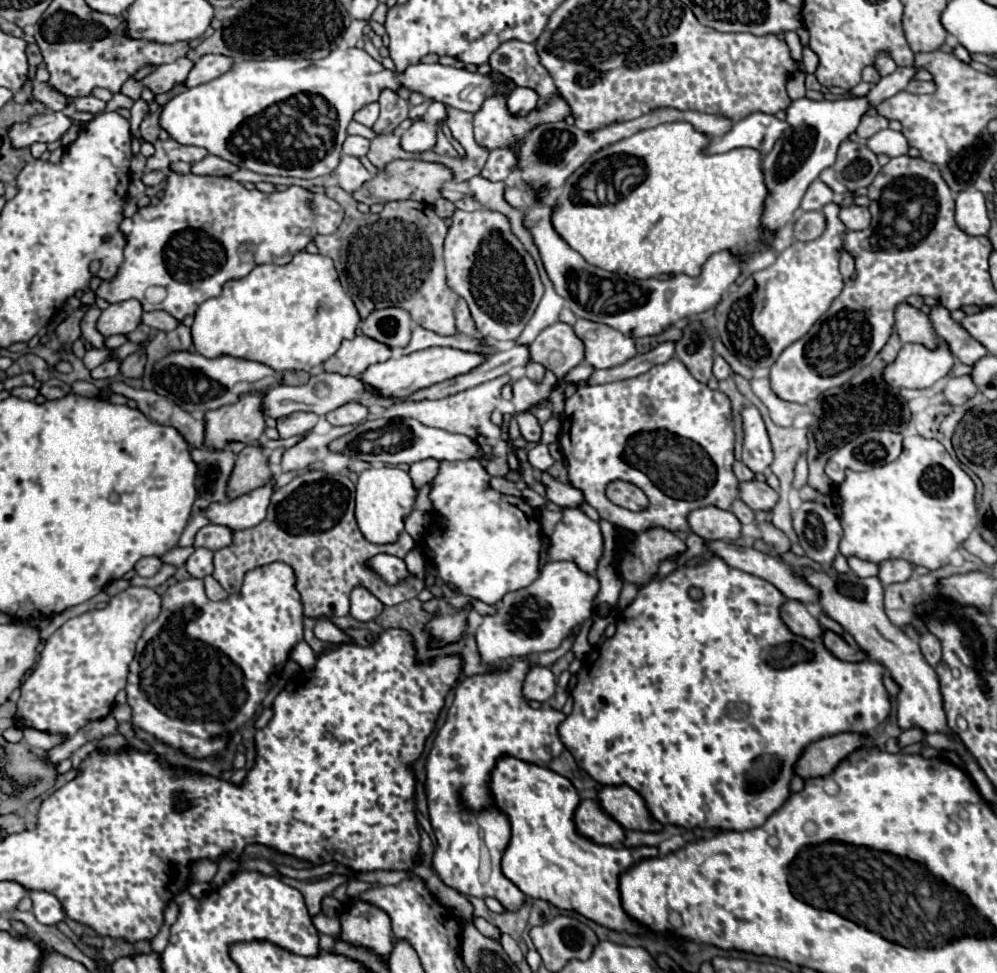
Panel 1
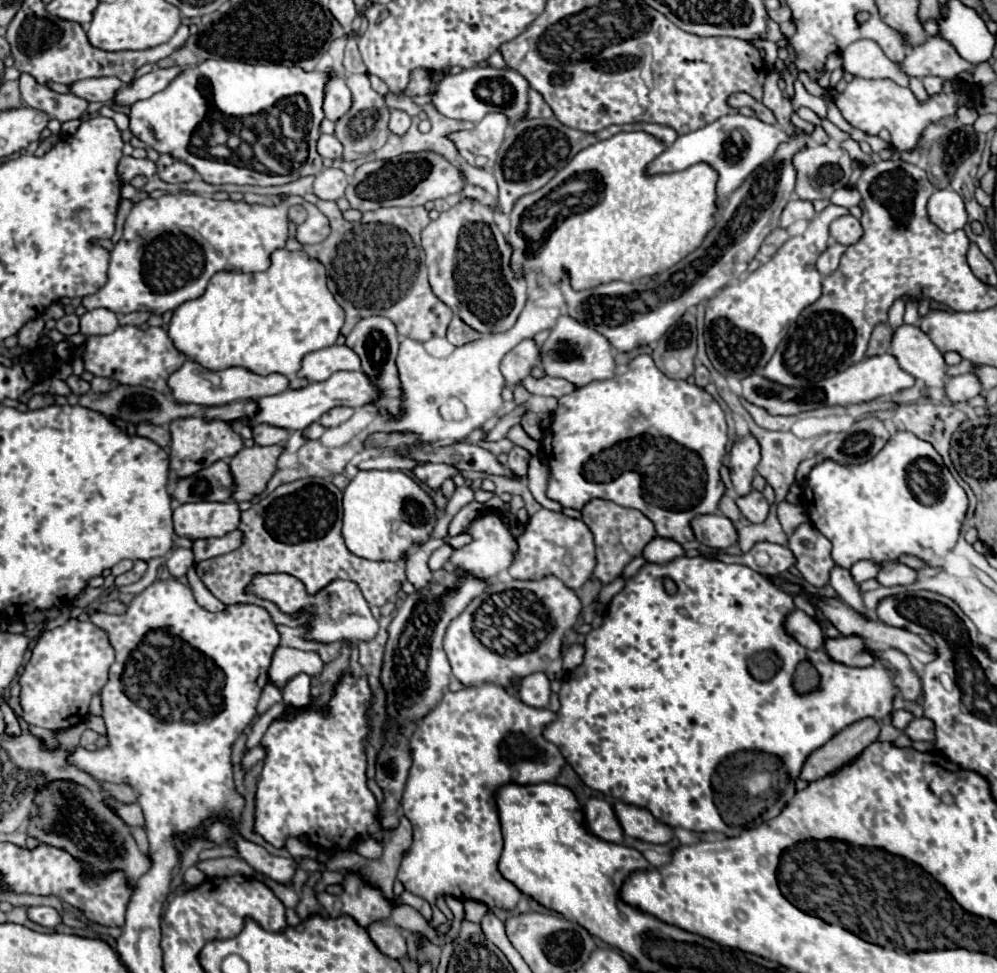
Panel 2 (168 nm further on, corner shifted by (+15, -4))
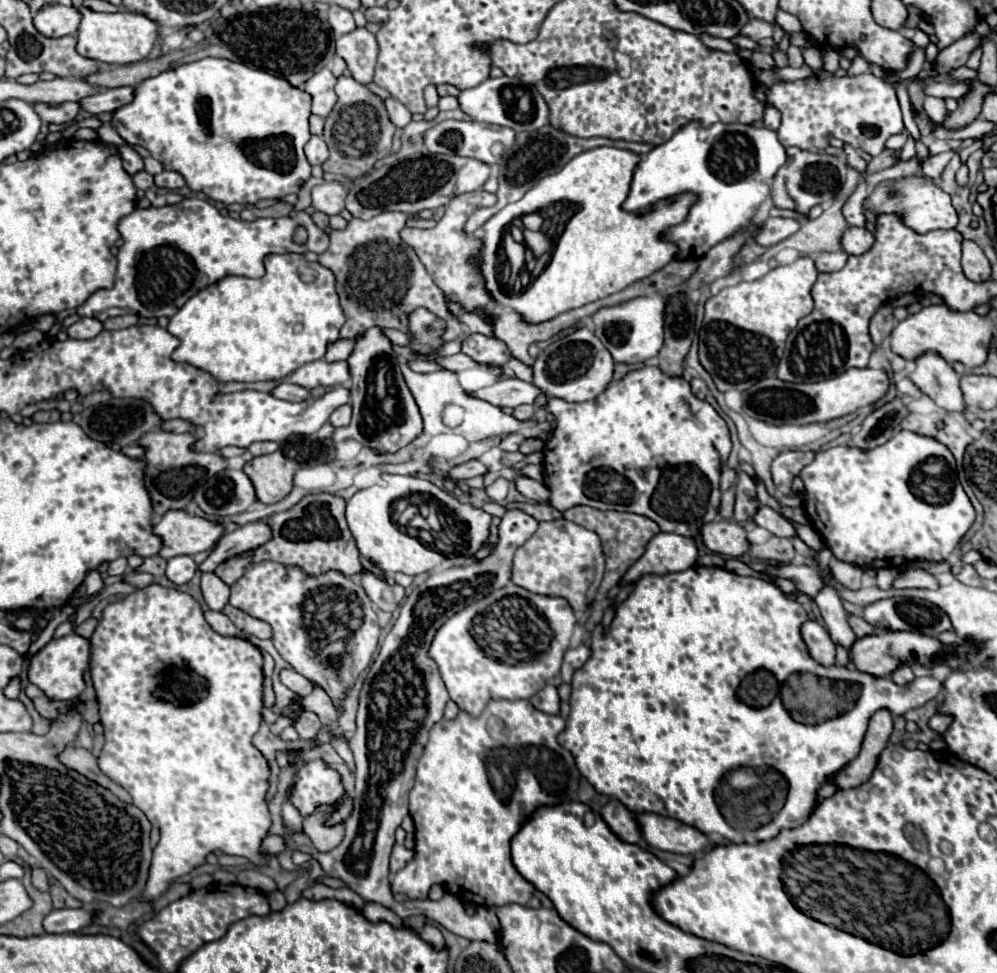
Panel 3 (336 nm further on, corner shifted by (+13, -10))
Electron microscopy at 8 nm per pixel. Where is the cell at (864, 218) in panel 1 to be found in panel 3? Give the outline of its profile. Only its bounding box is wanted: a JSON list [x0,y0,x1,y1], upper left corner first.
[841,227,875,255]

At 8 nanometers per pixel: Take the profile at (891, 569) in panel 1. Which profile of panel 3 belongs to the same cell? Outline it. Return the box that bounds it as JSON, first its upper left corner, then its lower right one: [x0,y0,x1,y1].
[893,569,937,589]

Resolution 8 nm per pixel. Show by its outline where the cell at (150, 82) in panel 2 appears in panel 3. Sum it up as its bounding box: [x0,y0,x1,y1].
[81,87,133,115]

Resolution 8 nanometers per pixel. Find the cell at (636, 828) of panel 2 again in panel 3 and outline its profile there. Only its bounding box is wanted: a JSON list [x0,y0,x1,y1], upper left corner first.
[635,813,709,855]

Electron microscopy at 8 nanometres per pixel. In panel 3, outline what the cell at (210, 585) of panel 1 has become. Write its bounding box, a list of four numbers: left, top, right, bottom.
[205,611,237,635]

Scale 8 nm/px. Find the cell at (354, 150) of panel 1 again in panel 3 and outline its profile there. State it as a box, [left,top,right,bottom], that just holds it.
[305,135,329,165]

